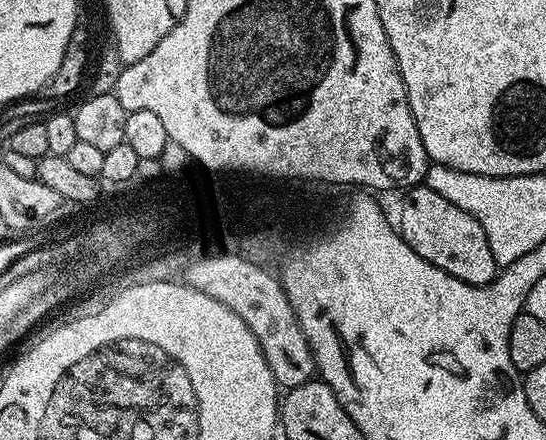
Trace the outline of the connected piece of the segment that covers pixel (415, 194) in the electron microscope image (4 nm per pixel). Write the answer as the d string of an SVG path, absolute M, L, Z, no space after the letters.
M414 186L404 196L399 231L419 258L439 266L439 270L447 270L447 274L468 284L493 283L499 267L488 245L487 234L476 218L426 186Z

